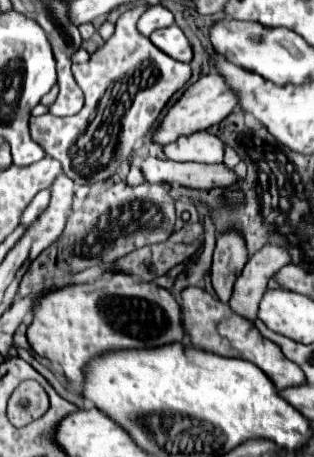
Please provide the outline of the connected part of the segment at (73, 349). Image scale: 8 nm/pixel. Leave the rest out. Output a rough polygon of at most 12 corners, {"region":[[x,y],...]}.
{"region":[[118,273],[48,287],[32,351],[82,385],[110,349],[184,343],[180,305]]}

